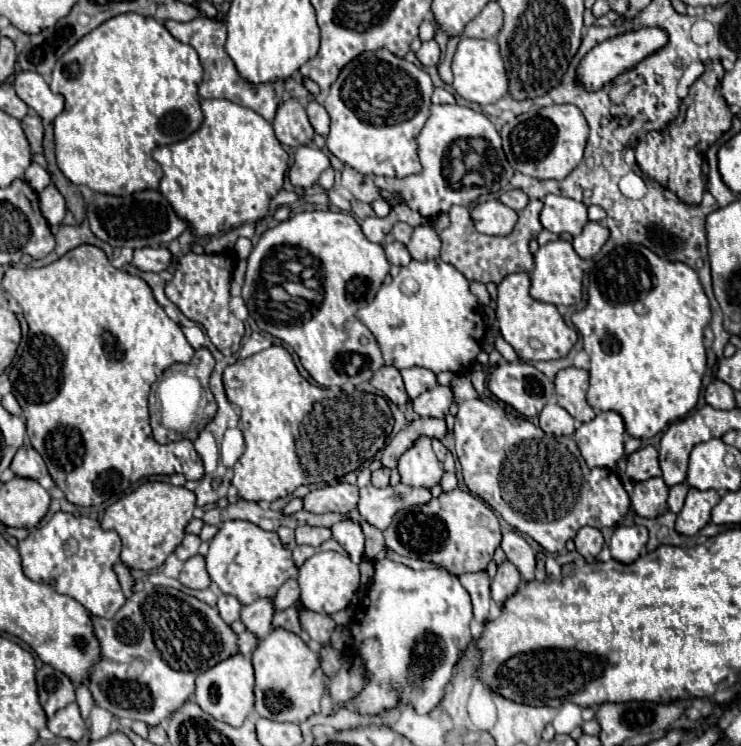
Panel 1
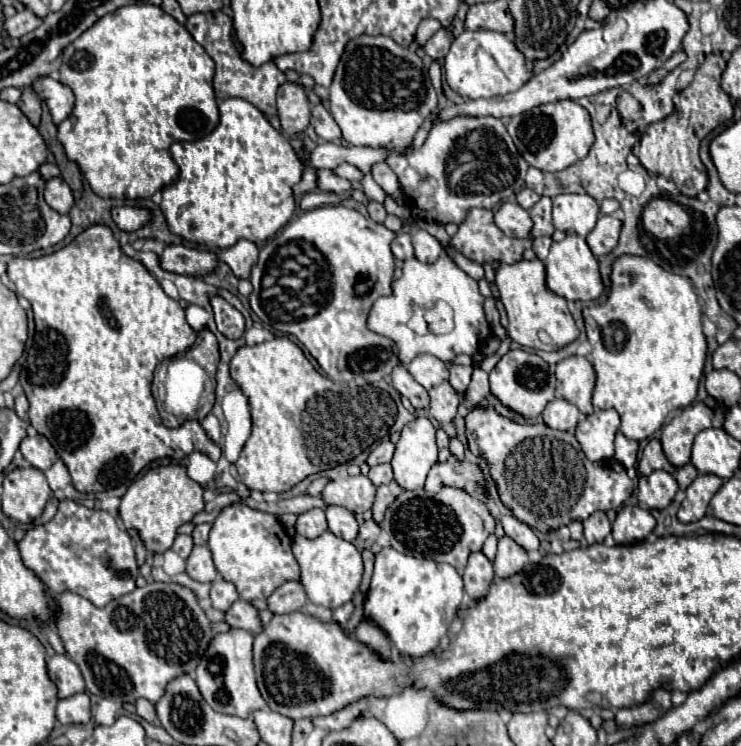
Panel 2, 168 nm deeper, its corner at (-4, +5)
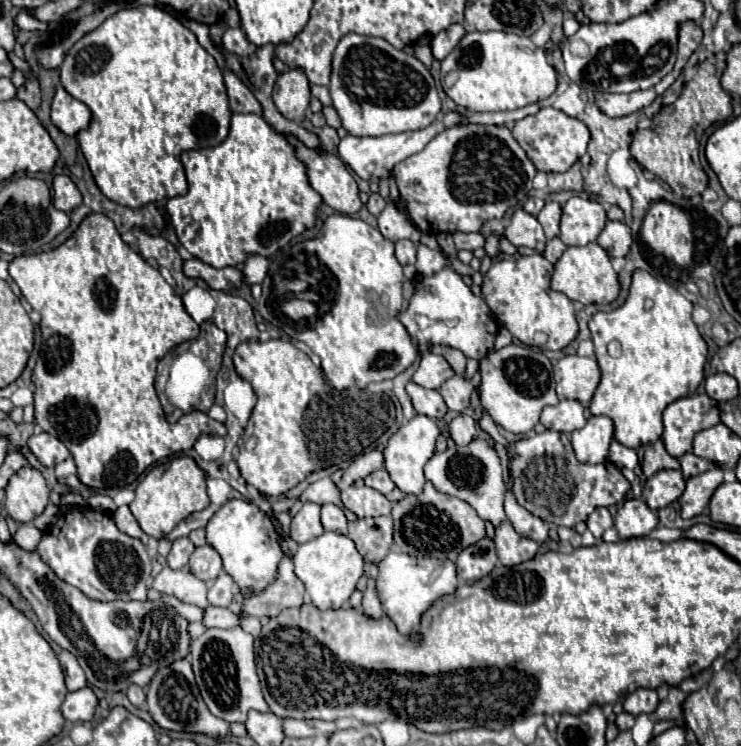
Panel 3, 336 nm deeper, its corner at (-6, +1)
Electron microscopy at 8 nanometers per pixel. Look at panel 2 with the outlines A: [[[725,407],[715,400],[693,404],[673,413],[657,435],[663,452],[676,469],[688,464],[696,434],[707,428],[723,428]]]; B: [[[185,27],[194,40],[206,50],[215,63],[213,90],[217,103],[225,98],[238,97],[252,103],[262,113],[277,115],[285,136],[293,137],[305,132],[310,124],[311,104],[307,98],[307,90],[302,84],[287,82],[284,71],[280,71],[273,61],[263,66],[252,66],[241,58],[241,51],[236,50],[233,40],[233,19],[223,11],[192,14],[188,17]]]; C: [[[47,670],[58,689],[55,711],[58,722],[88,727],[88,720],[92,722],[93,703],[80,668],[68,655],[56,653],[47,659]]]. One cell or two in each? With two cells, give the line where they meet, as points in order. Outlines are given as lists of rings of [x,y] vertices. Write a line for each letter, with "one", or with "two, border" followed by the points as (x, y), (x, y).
A: one
B: two, border (286, 81), (276, 90), (277, 114)
C: two, border (85, 691), (79, 691), (58, 699)

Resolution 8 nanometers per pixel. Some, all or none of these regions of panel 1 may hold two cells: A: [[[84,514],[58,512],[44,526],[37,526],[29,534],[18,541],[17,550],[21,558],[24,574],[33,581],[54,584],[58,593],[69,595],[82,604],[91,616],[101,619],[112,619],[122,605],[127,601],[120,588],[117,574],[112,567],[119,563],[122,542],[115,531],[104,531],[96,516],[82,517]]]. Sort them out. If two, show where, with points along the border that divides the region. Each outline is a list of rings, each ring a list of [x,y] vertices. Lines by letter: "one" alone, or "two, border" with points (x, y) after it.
A: one

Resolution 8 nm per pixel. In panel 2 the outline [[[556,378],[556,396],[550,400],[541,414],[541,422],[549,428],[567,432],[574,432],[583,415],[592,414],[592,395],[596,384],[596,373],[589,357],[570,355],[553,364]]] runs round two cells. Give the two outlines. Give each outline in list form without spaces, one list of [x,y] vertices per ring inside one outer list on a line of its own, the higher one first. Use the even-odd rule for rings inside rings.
[[[570,355],[553,364],[556,396],[575,404],[581,415],[592,414],[596,373],[589,357]]]
[[[555,396],[544,407],[541,422],[554,430],[574,432],[581,417],[581,412],[575,404],[571,404],[565,398]]]

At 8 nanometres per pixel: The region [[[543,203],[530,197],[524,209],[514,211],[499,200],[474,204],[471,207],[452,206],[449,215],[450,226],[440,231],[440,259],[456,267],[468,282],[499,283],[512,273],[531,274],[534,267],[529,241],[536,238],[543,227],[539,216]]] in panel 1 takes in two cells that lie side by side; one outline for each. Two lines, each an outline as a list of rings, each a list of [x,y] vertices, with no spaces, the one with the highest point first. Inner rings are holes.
[[[534,196],[530,197],[529,202],[524,209],[517,211],[518,221],[515,224],[514,230],[508,235],[486,235],[479,233],[472,222],[470,215],[470,207],[460,205],[452,206],[449,215],[450,226],[447,229],[440,231],[441,249],[440,259],[446,263],[450,263],[456,267],[468,282],[484,283],[499,283],[512,273],[529,273],[531,274],[534,267],[533,254],[530,253],[528,246],[529,241],[536,238],[543,227],[539,216],[543,203]]]
[[[499,200],[472,205],[470,215],[476,230],[486,235],[508,235],[518,221],[517,211],[505,206]]]

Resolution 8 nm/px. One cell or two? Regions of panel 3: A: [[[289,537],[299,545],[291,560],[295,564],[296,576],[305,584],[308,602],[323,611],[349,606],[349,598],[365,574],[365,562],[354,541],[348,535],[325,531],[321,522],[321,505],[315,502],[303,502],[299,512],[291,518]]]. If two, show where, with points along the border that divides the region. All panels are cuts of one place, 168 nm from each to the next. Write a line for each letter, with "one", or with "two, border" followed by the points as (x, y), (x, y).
A: two, border (325, 531), (316, 537), (298, 544)

